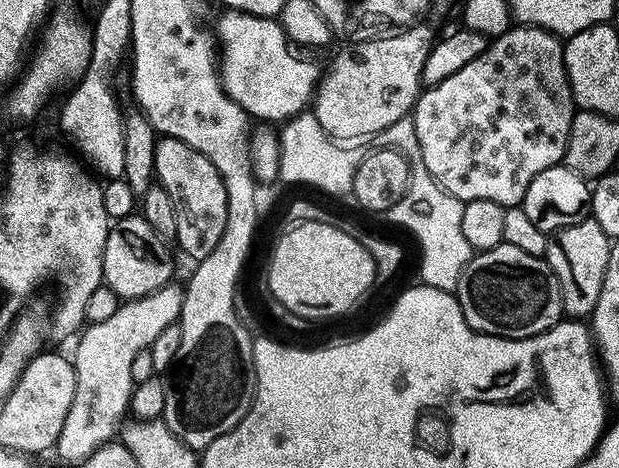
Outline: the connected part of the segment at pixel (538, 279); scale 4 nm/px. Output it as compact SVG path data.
M504 241L495 249L478 251L457 282L455 292L463 317L473 331L504 339L526 339L549 331L563 319L559 281L540 255L523 253Z

